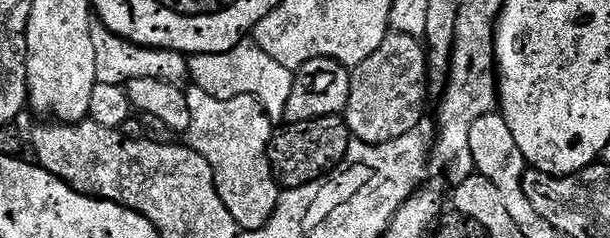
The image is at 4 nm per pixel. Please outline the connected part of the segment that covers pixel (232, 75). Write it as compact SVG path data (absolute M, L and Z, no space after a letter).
M242 40L238 46L227 52L192 55L188 63L192 85L207 92L207 96L215 96L219 100L231 100L235 96L259 98L275 124L285 122L285 108L287 99L291 96L294 71L271 60L271 56L267 56L267 52L263 52L252 41Z

